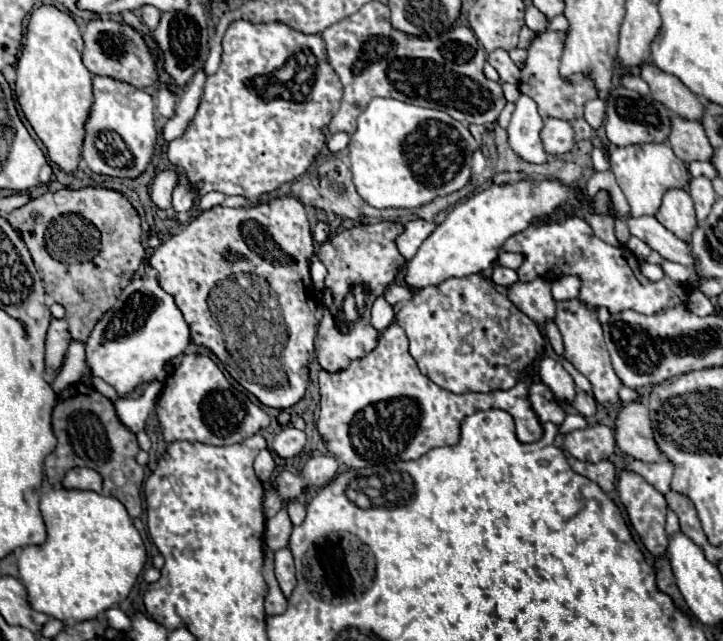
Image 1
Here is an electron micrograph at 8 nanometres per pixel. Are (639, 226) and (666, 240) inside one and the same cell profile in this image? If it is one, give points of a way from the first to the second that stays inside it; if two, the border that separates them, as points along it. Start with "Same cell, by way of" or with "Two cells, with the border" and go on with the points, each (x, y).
Same cell, by way of (640, 225)

